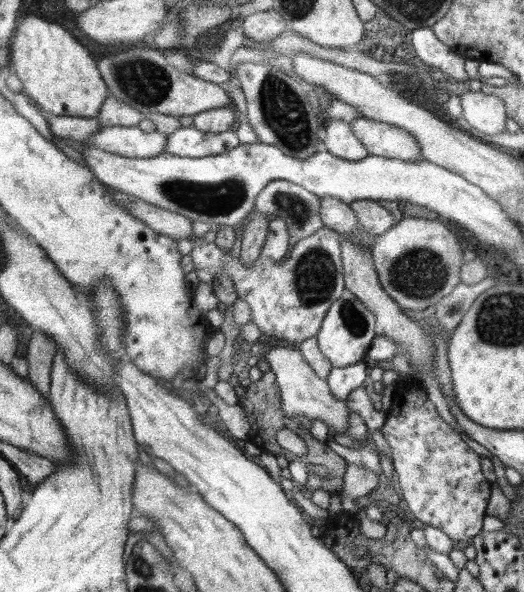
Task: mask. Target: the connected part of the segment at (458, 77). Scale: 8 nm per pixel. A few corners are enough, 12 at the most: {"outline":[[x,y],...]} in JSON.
{"outline":[[432,28],[414,29],[420,61],[454,83],[469,80],[466,58],[442,43]]}

